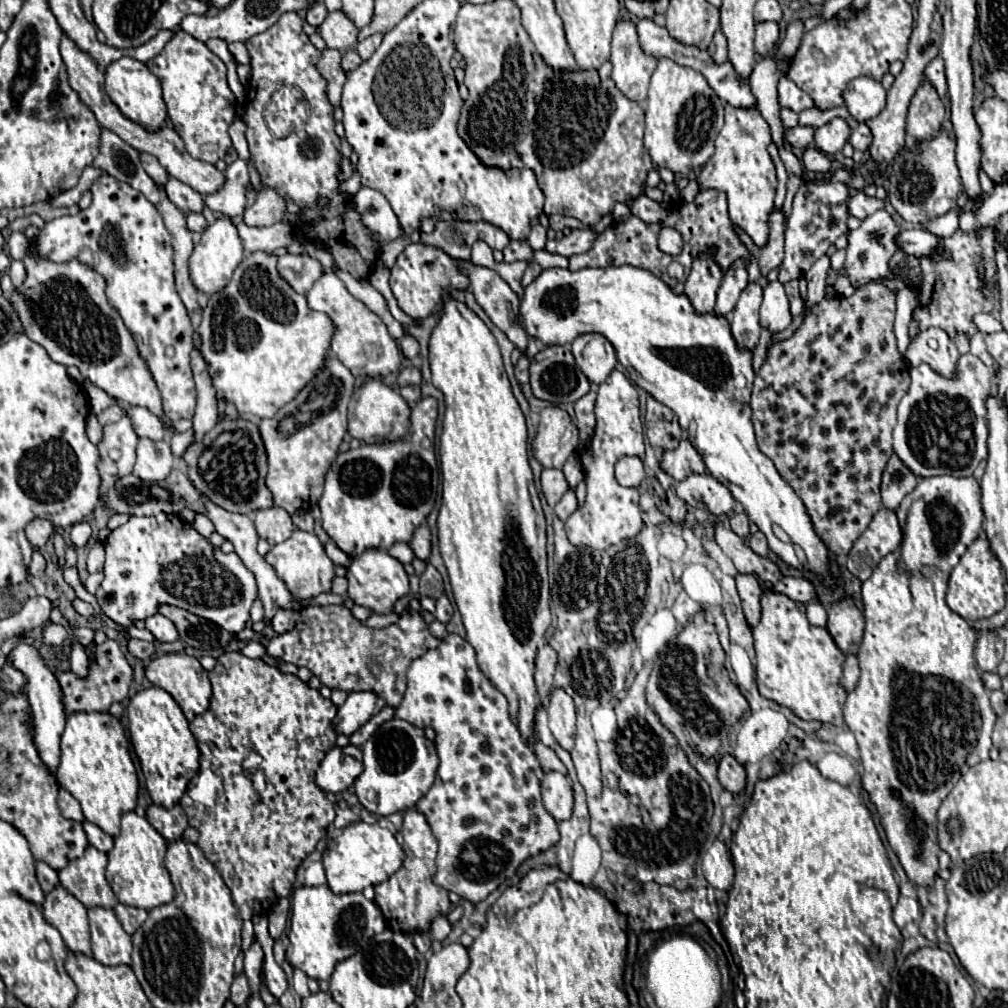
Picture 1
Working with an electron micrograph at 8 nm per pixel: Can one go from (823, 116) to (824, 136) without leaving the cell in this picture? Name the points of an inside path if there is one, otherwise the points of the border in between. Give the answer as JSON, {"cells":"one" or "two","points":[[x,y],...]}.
{"cells":"two","points":[[815,128],[826,125],[835,117],[842,117],[847,120],[852,131]]}

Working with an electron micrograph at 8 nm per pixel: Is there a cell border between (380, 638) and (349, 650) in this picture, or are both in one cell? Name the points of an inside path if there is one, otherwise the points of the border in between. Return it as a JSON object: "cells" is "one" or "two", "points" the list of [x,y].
{"cells":"one","points":[[369,646]]}

